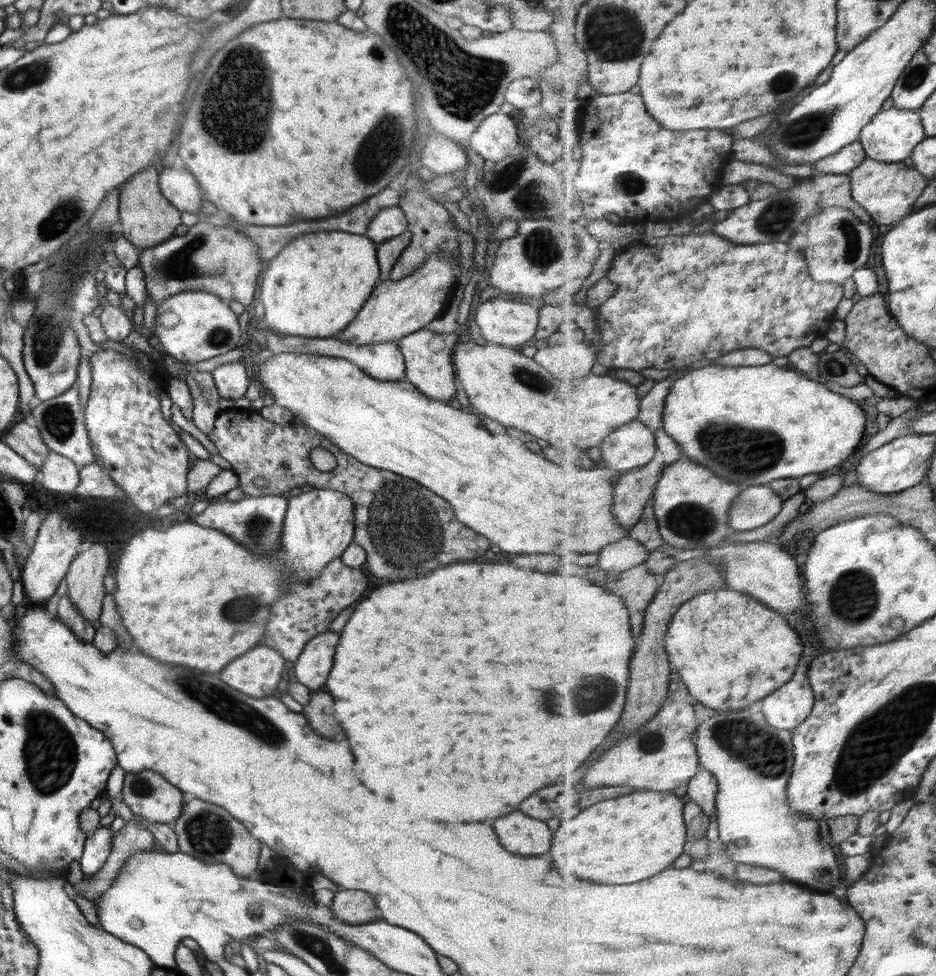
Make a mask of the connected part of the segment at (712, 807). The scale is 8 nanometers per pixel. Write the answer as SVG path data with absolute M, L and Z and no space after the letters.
M701 770L689 784L688 794L697 802L709 816L718 819L717 800L719 795L719 780L711 770Z

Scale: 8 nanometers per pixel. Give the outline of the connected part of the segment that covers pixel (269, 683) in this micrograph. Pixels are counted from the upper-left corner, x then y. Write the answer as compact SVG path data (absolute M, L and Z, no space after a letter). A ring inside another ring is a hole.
M258 645L226 666L220 678L252 698L270 696L285 671L285 658L272 647Z

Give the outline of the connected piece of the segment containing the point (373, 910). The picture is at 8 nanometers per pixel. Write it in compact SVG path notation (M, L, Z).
M344 888L340 891L337 890L330 908L336 918L345 923L371 923L376 918L381 919L381 912L376 900L364 890Z

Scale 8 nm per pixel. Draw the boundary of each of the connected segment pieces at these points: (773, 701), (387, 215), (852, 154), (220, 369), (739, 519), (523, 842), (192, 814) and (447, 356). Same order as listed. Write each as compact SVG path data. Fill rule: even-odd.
M808 664L786 686L763 701L768 722L780 730L794 730L806 722L815 710L816 694L812 690Z
M398 206L381 209L369 224L366 236L376 245L402 234L407 229L406 215Z
M860 141L846 146L840 153L823 158L813 164L813 169L822 174L848 173L856 170L869 156Z
M238 361L219 365L211 373L219 395L233 401L245 396L246 389L252 381L248 378L244 365Z
M770 484L747 488L733 504L731 525L740 532L766 526L784 510L784 502Z
M512 812L494 822L494 833L508 852L522 856L540 856L550 850L553 824Z
M188 797L181 808L181 815L174 821L174 832L180 852L208 864L227 864L234 874L242 878L258 879L256 872L261 851L260 840L224 807Z
M427 328L417 330L412 334L407 334L396 341L405 360L405 378L416 388L429 396L431 399L448 403L455 398L456 394L456 376L453 366L452 352L460 341L460 334L440 333L440 351L438 353L432 350L432 338L436 332Z

